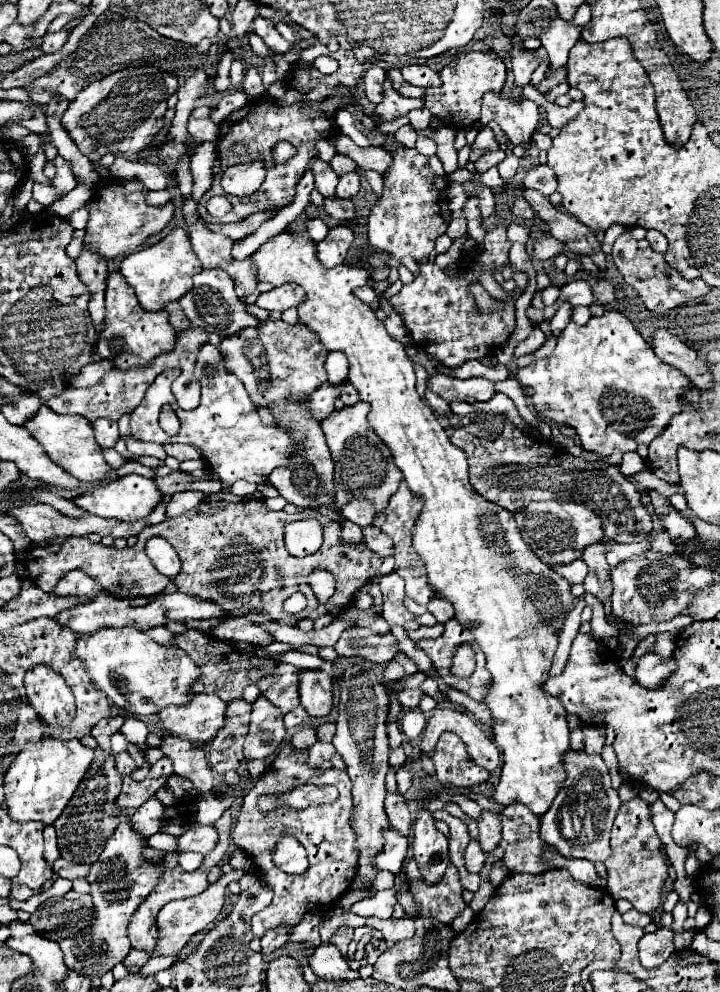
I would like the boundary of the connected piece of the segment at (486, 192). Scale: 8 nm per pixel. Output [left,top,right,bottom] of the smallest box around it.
[462,181,494,219]

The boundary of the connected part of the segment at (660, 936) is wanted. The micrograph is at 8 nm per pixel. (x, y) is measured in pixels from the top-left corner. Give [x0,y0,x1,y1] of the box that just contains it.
[638,927,674,969]

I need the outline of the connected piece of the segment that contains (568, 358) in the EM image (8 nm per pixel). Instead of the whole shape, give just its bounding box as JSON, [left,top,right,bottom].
[514,311,700,455]

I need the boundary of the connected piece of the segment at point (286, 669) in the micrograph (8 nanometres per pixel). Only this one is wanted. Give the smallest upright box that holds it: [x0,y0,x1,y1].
[256,663,298,713]

